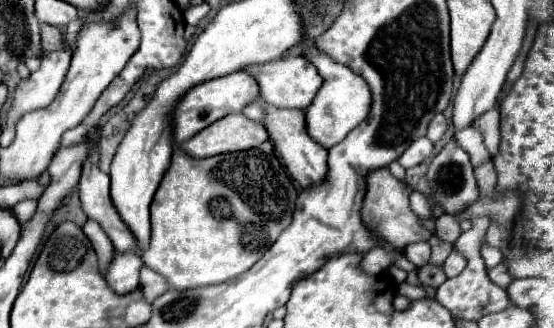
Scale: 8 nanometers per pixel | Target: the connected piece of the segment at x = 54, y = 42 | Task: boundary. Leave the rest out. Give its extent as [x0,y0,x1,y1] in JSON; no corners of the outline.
[40,25,64,51]

